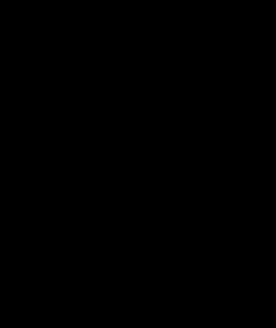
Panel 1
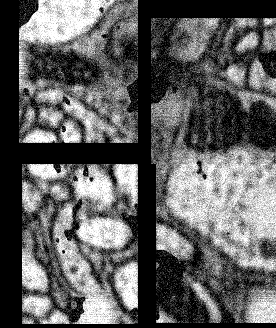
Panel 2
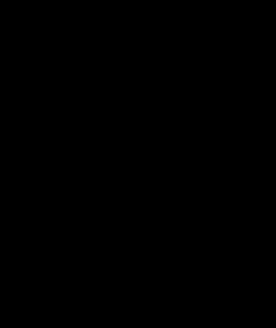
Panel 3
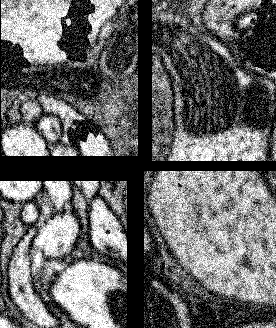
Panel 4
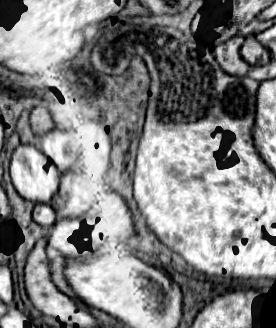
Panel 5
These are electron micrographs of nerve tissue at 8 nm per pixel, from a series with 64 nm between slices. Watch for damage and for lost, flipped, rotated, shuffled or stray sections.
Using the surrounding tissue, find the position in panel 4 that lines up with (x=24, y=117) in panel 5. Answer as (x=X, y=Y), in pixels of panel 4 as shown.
(x=15, y=101)

